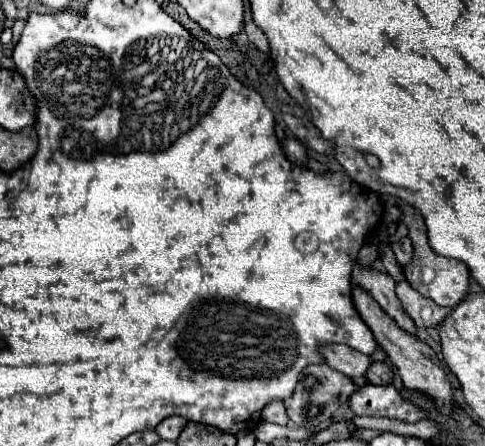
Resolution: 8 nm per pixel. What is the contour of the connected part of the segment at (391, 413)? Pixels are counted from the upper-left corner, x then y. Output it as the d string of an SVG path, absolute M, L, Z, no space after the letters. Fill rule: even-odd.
M365 384L351 394L349 408L355 416L387 416L403 422L425 418L425 412L403 400L393 386Z

